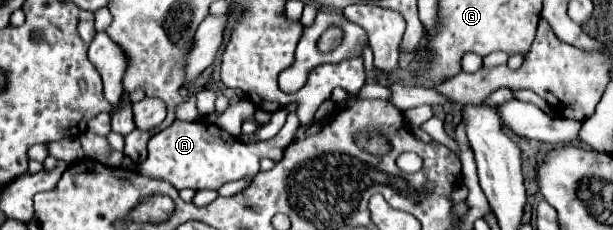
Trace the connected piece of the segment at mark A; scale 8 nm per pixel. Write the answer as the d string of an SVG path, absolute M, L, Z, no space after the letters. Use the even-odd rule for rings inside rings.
M288 114L288 120L280 134L272 140L258 144L244 144L238 138L232 138L222 128L206 120L180 122L174 120L172 126L154 134L148 142L148 158L138 166L138 172L150 178L168 180L176 190L192 188L192 190L220 190L226 182L234 182L240 178L252 178L260 170L260 160L270 158L272 162L280 162L284 148L292 142L294 132L300 128L296 114Z

